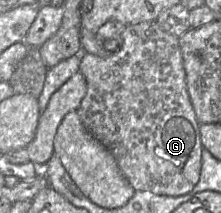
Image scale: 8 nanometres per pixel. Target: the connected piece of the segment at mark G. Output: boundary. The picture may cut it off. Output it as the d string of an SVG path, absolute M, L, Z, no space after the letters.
M143 21L126 25L120 36L120 41L116 38L111 38L110 41L120 43L117 43L110 56L99 57L91 53L84 53L80 62L79 71L83 74L87 83L86 94L77 109L83 125L113 154L122 174L136 191L150 191L156 195L167 196L188 194L193 190L200 179L203 145L199 129L200 123L196 118L187 90L186 72L179 46L179 37L163 30L156 21Z

